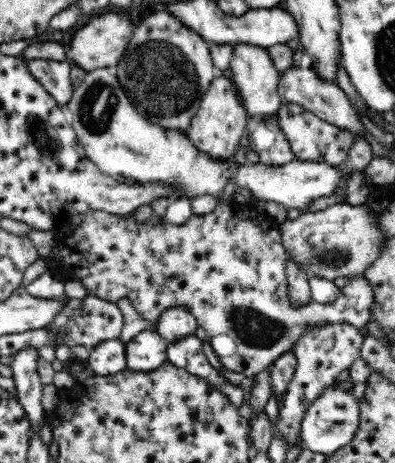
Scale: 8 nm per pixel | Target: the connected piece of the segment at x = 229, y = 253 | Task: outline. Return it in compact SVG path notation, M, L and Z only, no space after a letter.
M232 204L218 205L213 211L204 215L193 215L185 224L181 226L175 226L168 223L166 218L156 217L151 215L145 222L129 222L120 215L114 215L109 212L103 212L101 210L88 211L86 219L76 226L74 235L70 237L62 237L58 239L57 246L51 253L51 257L55 255L61 257L61 262L54 268L53 274L59 275L62 280L65 279L77 279L87 287L89 295L101 297L103 300L109 302L116 302L118 298L129 297L131 303L135 305L135 309L139 311L141 317L153 321L156 324L156 320L160 317L162 310L165 310L168 306L181 305L185 307L196 318L197 324L206 330L206 335L215 352L219 362L227 370L233 370L233 372L239 372L239 374L245 374L249 378L257 376L259 372L265 372L265 368L270 366L284 353L293 349L293 346L299 342L299 338L307 332L307 328L319 328L319 326L325 326L325 324L350 324L355 328L365 327L369 323L369 313L372 310L373 295L371 294L371 287L367 282L367 279L363 276L358 276L356 279L348 279L346 284L340 288L340 295L331 304L319 304L312 298L308 300L308 303L293 303L291 297L289 297L289 281L286 273L286 252L285 245L283 245L283 237L281 236L278 223L270 218L265 212L257 210L253 216L247 214L247 210L235 210Z

